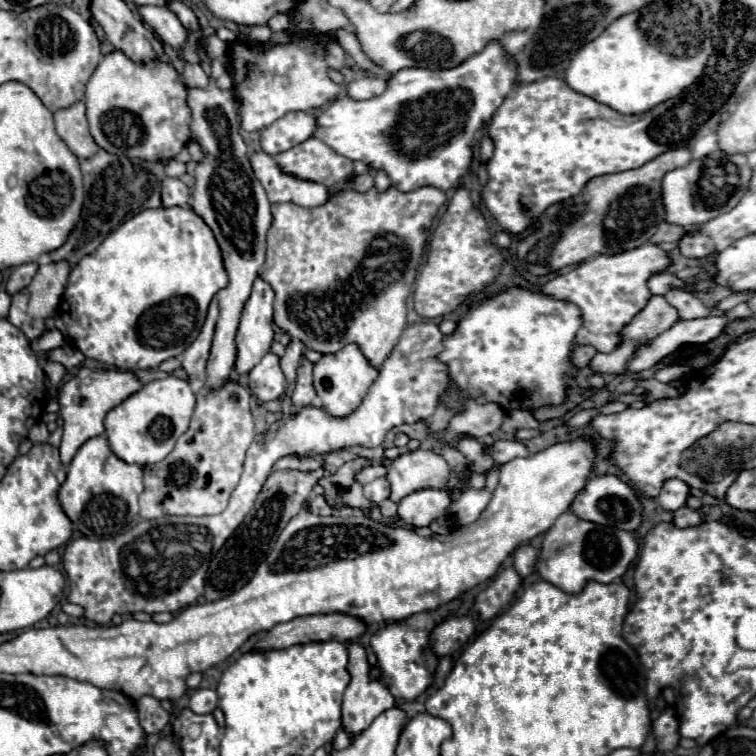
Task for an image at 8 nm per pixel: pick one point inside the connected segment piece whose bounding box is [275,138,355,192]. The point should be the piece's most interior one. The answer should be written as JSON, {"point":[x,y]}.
{"point":[313,160]}

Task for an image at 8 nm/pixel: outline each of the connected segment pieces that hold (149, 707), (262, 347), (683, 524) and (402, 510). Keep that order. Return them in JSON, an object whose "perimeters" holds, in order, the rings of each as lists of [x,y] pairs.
{"perimeters":[[[[143,696],[137,702],[137,712],[139,712],[139,724],[145,730],[145,736],[151,736],[155,732],[161,732],[163,726],[169,724],[169,712],[161,708],[159,700],[151,696]]],[[[255,278],[249,300],[243,306],[239,322],[239,360],[235,362],[237,374],[247,374],[269,350],[273,342],[273,288],[261,278]]],[[[683,506],[675,512],[675,518],[673,518],[673,524],[677,528],[691,528],[691,526],[699,526],[703,522],[699,510],[693,510],[689,506]]],[[[417,490],[399,502],[399,518],[409,526],[429,526],[451,504],[449,490]]]]}

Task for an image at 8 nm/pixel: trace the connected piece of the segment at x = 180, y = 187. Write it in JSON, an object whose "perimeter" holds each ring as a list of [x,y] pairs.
{"perimeter":[[[165,178],[163,180],[163,190],[161,190],[163,206],[181,206],[189,208],[189,186],[181,182],[179,178]]]}

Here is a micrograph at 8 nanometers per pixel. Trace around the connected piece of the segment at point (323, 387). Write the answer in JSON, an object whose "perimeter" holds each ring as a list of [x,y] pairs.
{"perimeter":[[[355,344],[345,346],[337,354],[323,356],[315,364],[315,370],[313,370],[315,390],[323,402],[323,410],[333,418],[347,418],[349,414],[353,414],[359,408],[359,404],[363,402],[363,398],[367,396],[367,390],[375,382],[377,374],[379,372],[375,368],[371,368],[371,364],[367,364],[367,358],[359,352],[359,348],[355,348]]]}

